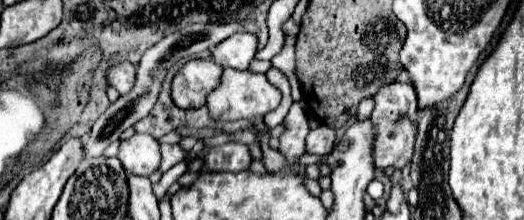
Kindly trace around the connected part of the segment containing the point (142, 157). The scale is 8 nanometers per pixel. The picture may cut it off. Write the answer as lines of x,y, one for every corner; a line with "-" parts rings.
135,133
131,139
123,139
117,157
129,175
149,177
161,165
161,151
157,139
141,133

